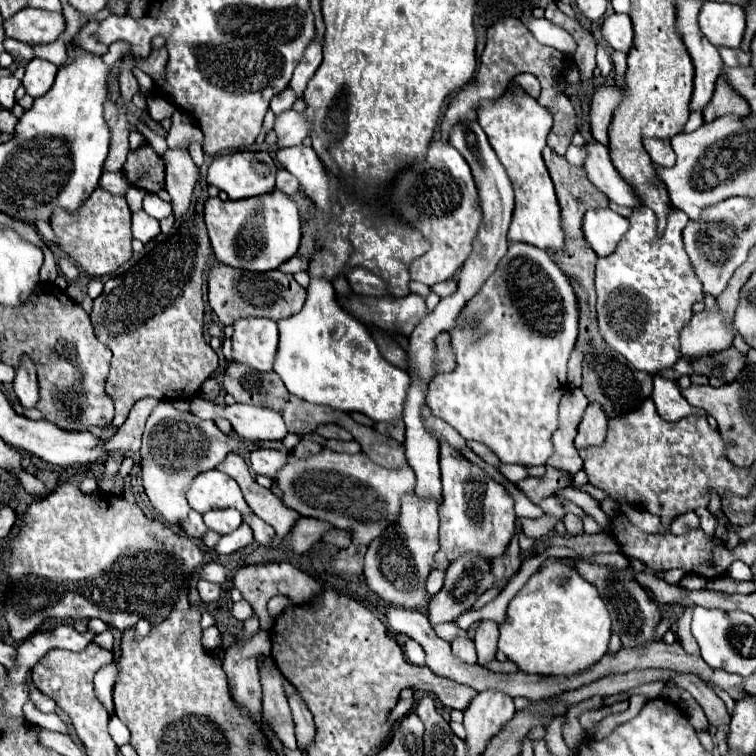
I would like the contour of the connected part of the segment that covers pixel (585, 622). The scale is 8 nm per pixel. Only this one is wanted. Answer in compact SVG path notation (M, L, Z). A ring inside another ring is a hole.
M570 560L542 566L512 598L506 622L500 626L498 650L526 674L568 676L592 666L608 652L610 614L598 590L584 580Z

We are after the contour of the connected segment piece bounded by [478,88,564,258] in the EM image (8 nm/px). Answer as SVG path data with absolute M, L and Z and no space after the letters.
M518 88L514 98L502 96L494 102L484 102L478 110L478 122L486 132L498 160L506 168L514 188L516 206L508 230L508 240L534 244L536 248L544 248L544 252L554 258L556 252L564 248L564 228L558 196L554 192L548 168L542 160L542 150L546 148L546 140L552 130L552 114Z

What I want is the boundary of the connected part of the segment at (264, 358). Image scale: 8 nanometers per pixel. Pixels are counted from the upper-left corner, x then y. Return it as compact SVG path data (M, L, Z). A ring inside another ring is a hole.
M242 318L234 322L234 360L258 372L270 372L278 354L278 326L268 318Z

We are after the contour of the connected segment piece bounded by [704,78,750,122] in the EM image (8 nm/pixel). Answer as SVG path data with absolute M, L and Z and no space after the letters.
M720 78L716 82L716 90L714 90L714 98L708 104L708 108L704 110L704 122L710 122L718 116L726 116L726 114L734 114L734 116L750 116L750 108L746 104L746 100L742 100L742 96L738 96L734 90L726 88L726 82Z

